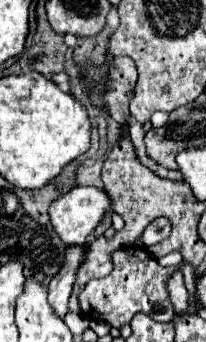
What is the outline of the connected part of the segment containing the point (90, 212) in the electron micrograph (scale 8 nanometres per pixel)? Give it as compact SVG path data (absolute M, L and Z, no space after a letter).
M76 186L68 194L62 194L54 204L50 206L50 218L54 224L54 230L66 244L86 244L86 238L96 232L96 228L102 224L104 216L112 216L112 198L104 188L86 188L86 186Z

